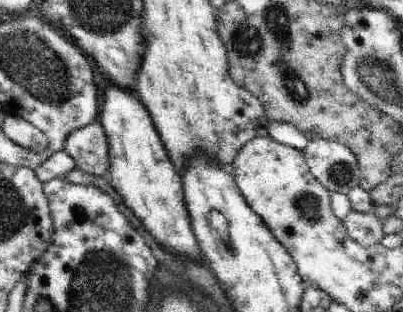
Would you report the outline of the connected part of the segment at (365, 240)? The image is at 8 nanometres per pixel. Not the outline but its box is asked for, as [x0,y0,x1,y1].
[343,209,384,247]

